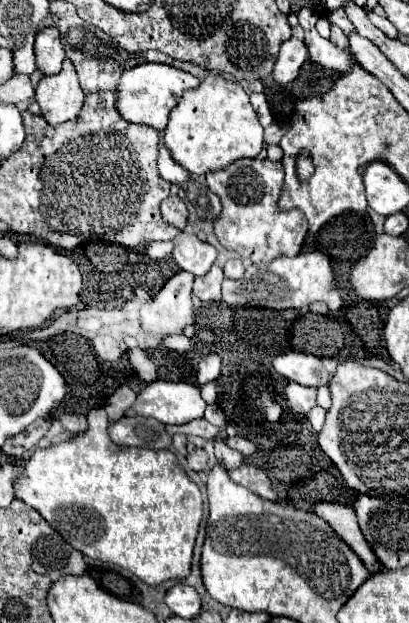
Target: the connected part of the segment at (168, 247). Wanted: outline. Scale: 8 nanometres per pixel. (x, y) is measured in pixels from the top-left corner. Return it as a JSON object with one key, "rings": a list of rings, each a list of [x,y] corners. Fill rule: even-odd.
{"rings":[[[166,240],[166,242],[150,242],[148,244],[148,256],[150,258],[168,258],[172,256],[174,250],[174,242]]]}

